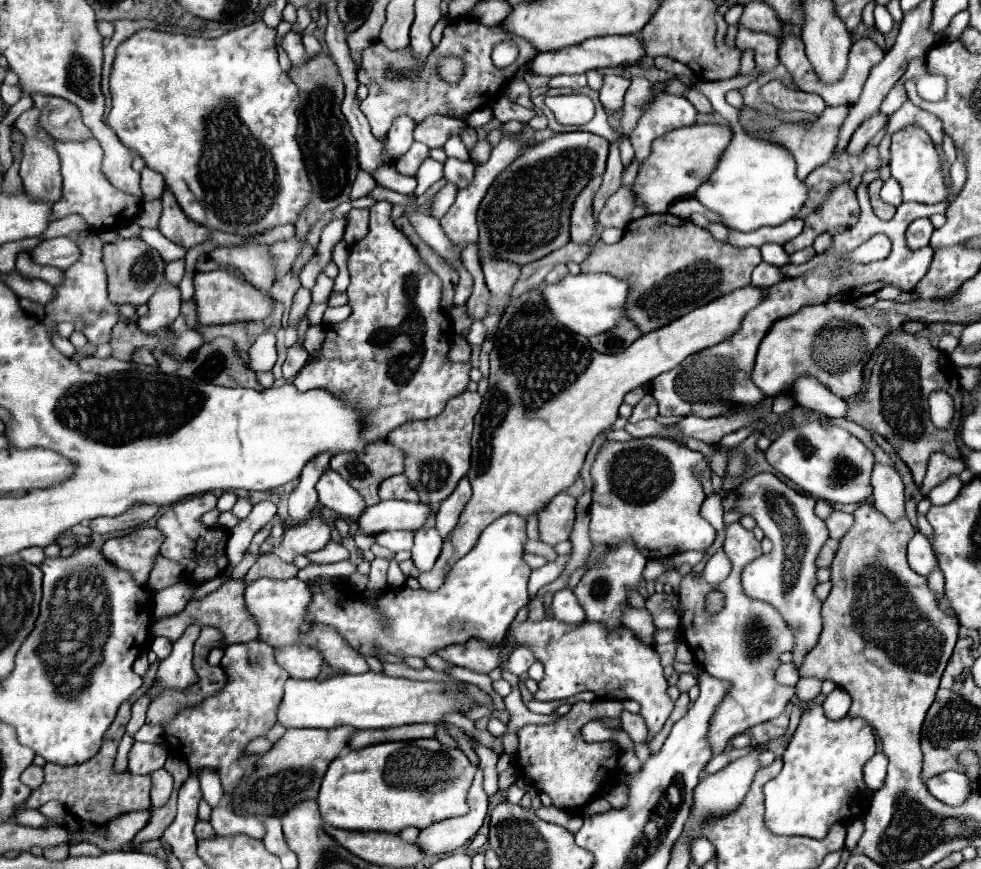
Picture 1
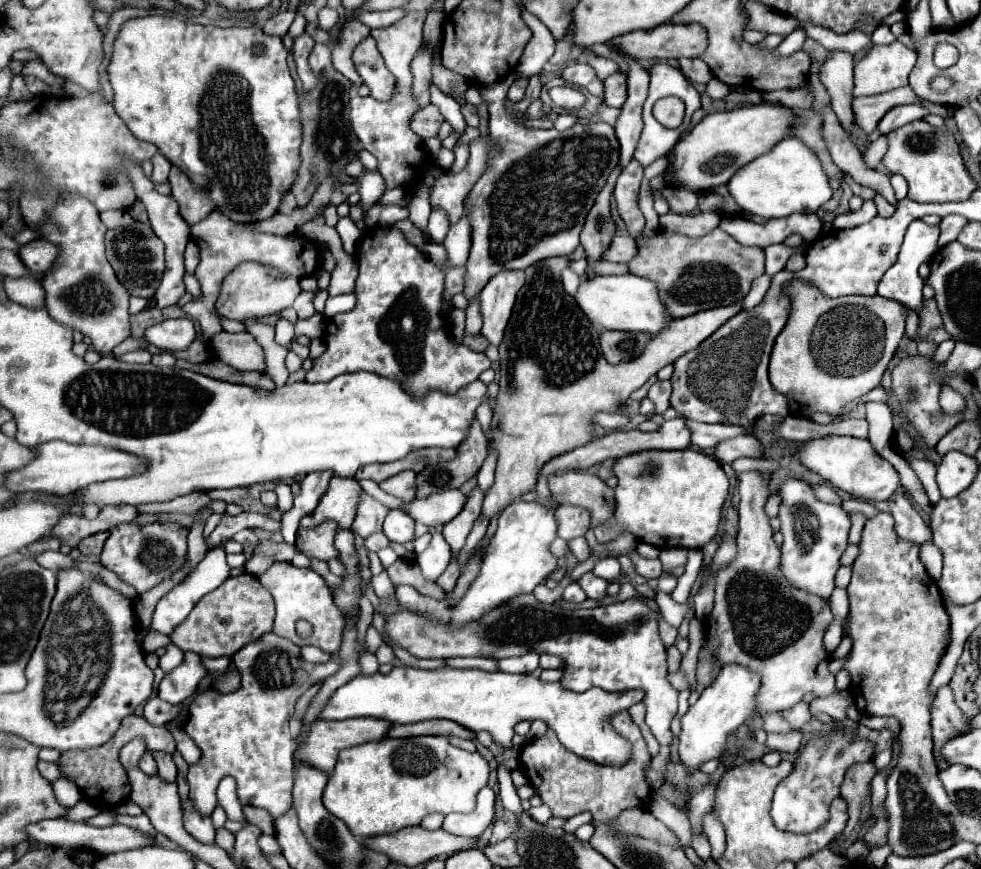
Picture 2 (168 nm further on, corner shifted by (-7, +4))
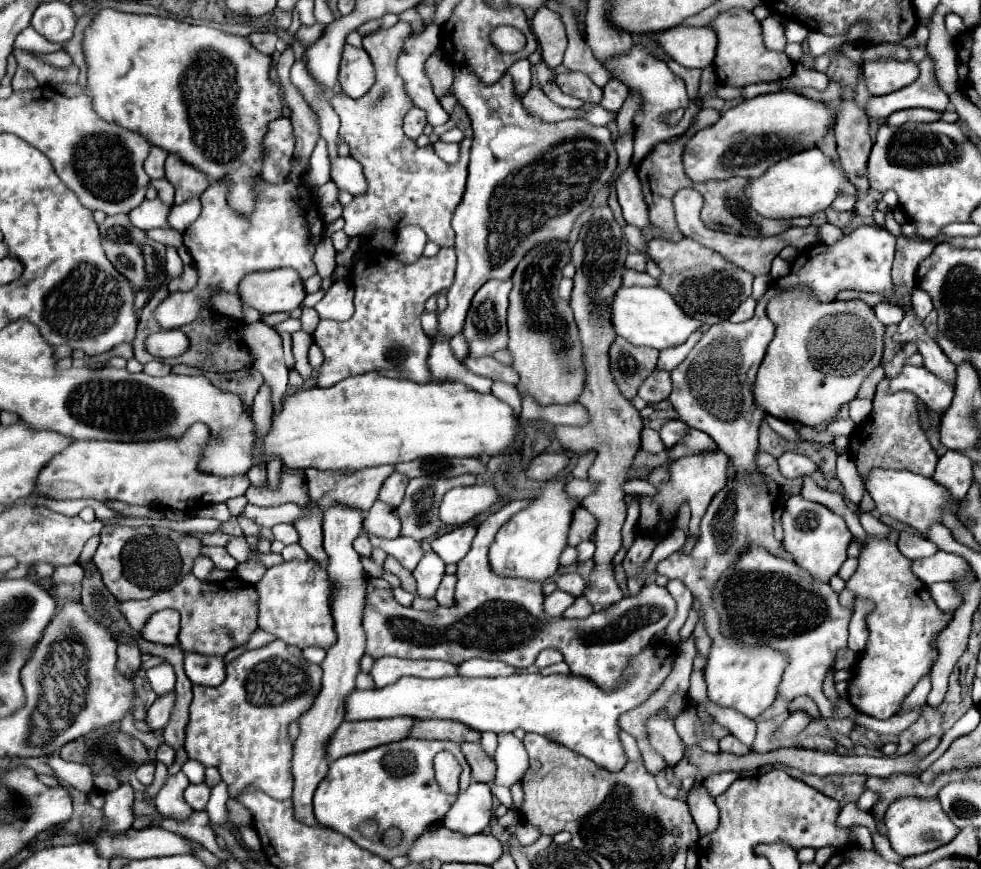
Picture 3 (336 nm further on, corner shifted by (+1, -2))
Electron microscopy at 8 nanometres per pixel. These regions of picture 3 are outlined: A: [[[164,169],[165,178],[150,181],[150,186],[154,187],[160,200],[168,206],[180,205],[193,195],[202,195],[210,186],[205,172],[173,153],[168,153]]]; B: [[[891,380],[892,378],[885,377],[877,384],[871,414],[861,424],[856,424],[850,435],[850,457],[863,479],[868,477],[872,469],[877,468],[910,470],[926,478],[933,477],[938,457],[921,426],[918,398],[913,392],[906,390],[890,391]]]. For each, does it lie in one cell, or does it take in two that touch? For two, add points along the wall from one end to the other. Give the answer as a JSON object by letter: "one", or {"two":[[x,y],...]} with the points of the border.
{"A":{"two":[[164,178],[174,187],[174,204]]},"B":"one"}

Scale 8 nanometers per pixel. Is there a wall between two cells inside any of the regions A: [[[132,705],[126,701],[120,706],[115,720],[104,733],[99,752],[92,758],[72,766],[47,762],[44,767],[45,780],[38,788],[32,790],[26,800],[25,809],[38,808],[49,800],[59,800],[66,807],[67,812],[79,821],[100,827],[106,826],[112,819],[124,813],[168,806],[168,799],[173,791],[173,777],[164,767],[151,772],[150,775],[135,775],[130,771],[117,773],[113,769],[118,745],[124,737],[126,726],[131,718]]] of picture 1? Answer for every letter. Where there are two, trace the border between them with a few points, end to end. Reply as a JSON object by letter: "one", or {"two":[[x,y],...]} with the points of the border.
{"A":{"two":[[149,775],[150,787],[148,796],[151,808]]}}

